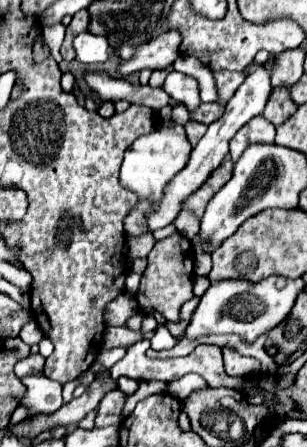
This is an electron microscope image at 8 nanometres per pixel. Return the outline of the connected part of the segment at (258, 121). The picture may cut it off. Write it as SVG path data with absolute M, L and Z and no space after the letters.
M256 115L232 137L230 159L236 163L248 145L254 145L254 143L272 145L274 137L276 137L276 127L268 119L264 119L264 115Z

